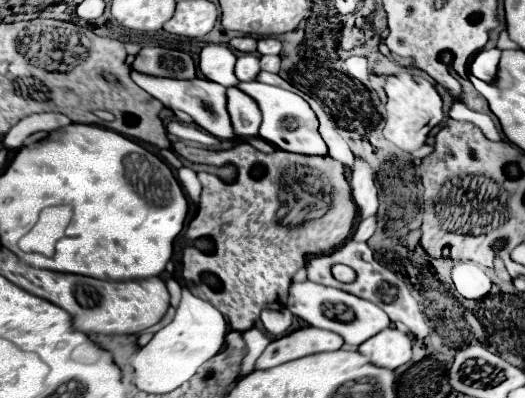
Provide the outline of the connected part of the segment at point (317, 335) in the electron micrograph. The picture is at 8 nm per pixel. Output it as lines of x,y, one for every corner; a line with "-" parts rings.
302,327
272,341
264,349
264,353
258,357
254,369
270,369
280,363
288,363
306,355
314,355
322,351
336,351
342,347
342,343
344,341
332,331
324,331
316,327

